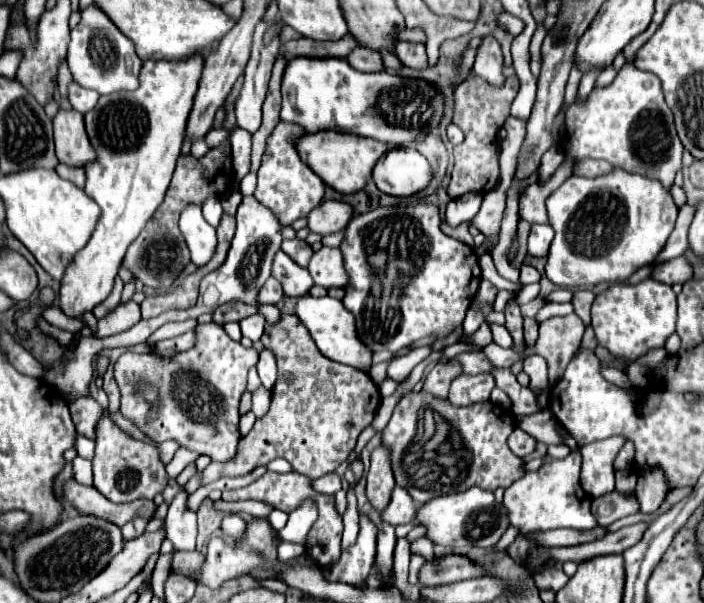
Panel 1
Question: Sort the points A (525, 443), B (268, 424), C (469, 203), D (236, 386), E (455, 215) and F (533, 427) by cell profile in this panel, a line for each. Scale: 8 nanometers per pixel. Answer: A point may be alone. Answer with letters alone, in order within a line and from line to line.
A
B
C E
D
F

